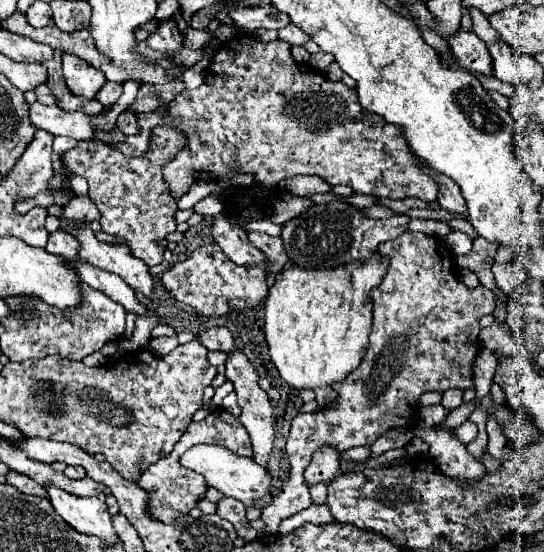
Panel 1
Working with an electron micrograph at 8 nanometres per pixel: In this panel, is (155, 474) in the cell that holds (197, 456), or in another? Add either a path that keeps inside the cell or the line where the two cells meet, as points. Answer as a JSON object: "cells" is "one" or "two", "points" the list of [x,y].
{"cells":"two","points":[[177,459],[182,467],[193,470],[197,474],[202,474],[207,481],[208,487]]}

